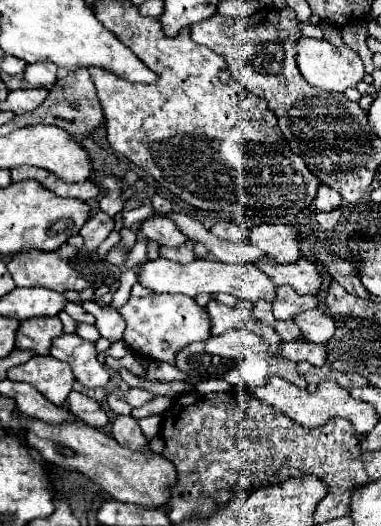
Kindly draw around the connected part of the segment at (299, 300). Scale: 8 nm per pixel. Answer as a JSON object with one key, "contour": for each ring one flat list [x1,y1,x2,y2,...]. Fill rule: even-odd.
{"contour":[[291,286,277,288,277,300,273,302,273,314,277,320,293,320,295,314,303,310,313,310,319,306,315,296,299,296]]}

